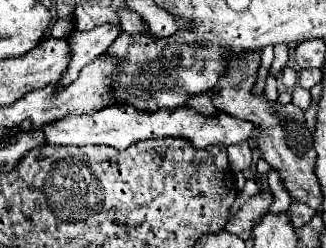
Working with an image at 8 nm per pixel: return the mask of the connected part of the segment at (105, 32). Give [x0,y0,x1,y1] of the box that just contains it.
[61,24,121,84]

